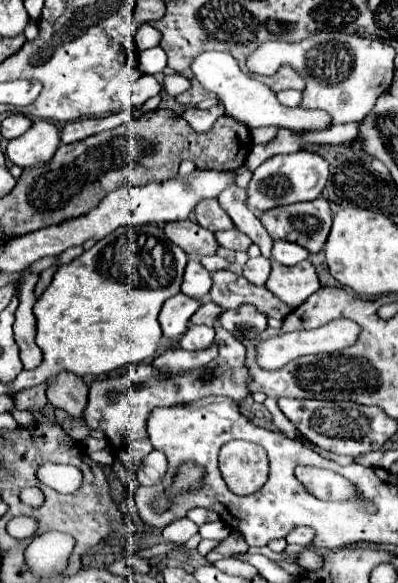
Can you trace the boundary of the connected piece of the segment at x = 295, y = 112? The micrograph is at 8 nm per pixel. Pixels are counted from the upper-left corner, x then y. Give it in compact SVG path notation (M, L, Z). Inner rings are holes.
M203 52L193 60L191 70L195 72L195 78L203 84L205 90L219 96L221 104L225 106L225 114L249 128L279 126L279 128L291 128L291 130L323 130L329 126L329 114L325 112L281 106L275 98L275 92L271 92L265 84L241 72L237 66L237 60L227 52Z

